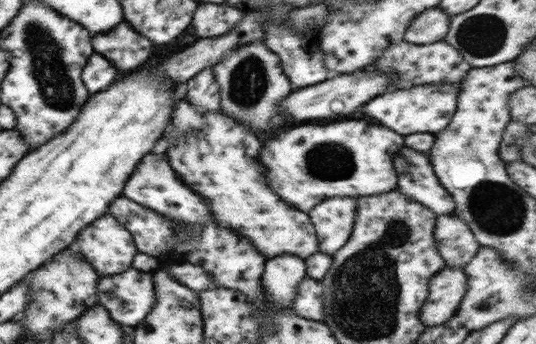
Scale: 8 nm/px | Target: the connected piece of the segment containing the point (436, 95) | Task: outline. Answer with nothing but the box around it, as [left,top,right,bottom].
[364,83,460,135]

